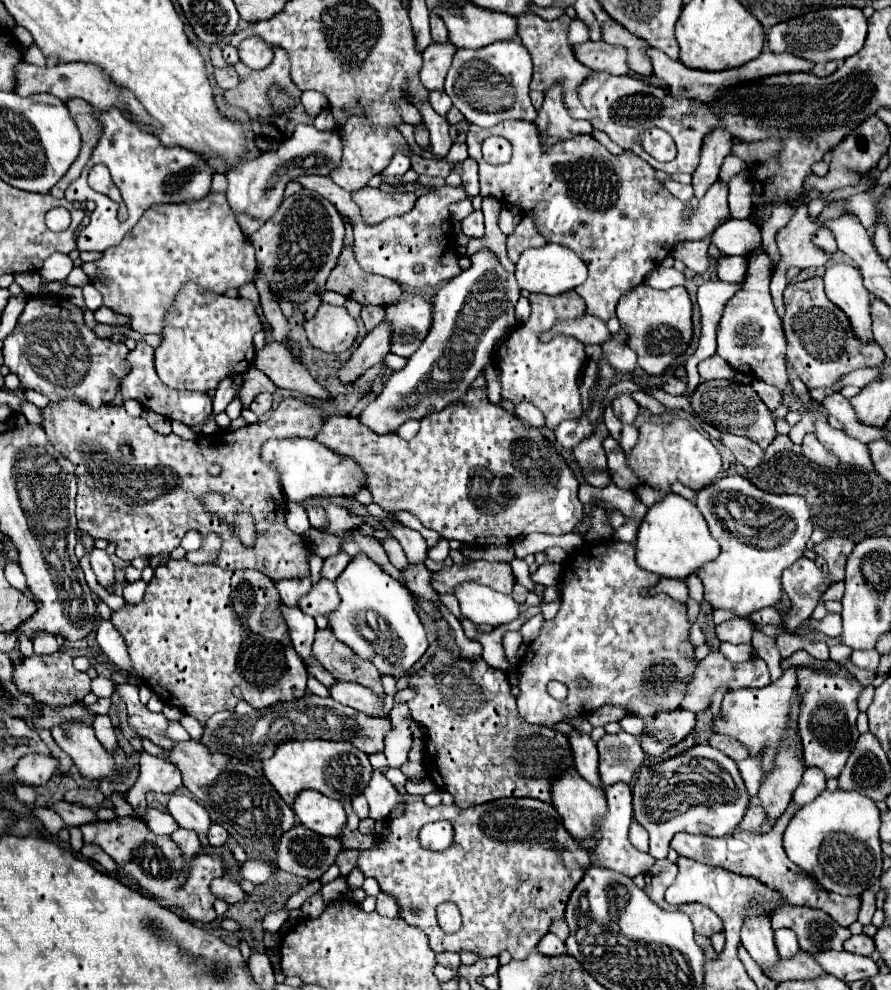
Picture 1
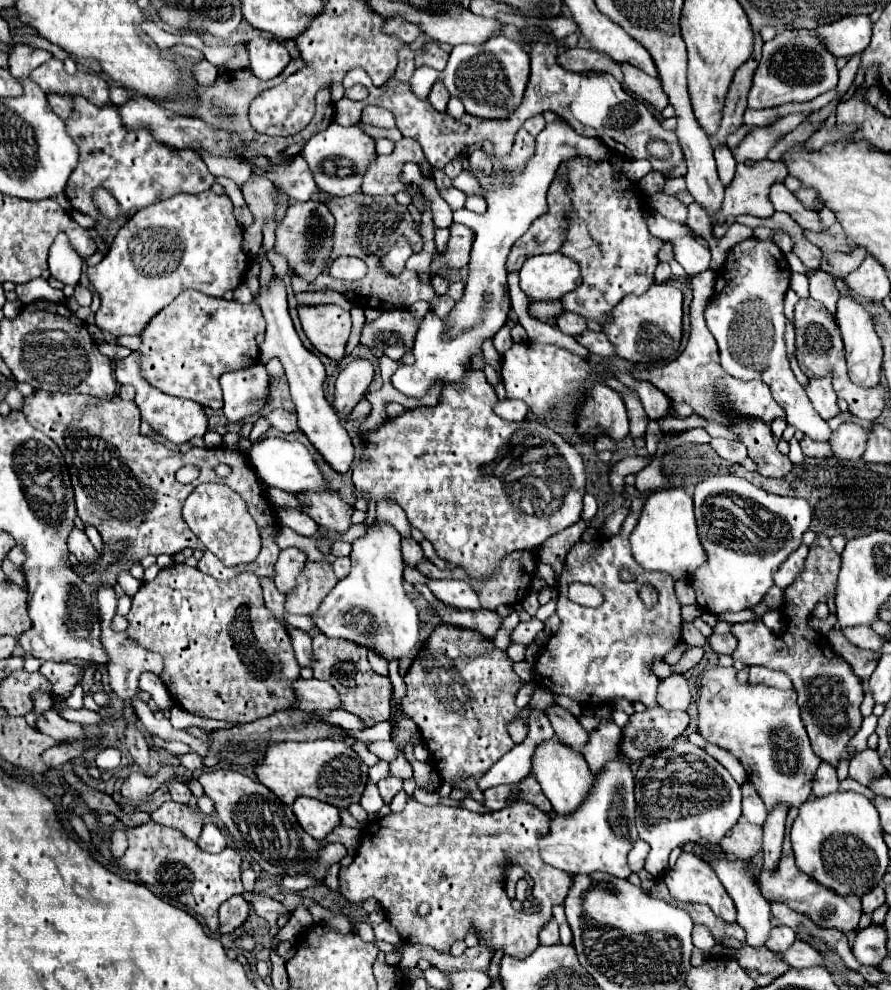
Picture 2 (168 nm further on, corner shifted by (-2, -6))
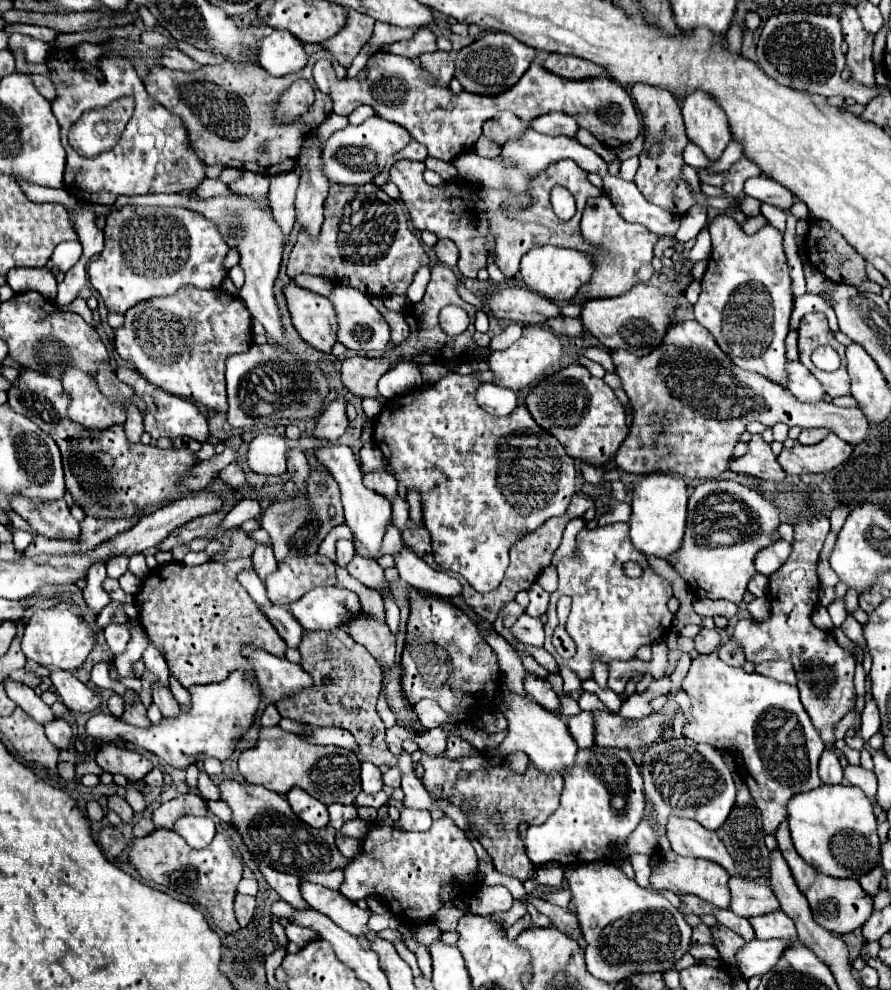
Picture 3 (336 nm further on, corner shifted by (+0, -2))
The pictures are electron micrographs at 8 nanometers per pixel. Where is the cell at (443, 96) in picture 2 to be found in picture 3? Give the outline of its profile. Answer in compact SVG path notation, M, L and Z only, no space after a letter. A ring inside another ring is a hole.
M433 52L433 54L423 54L419 58L421 66L435 78L435 82L443 88L449 86L453 78L453 56L449 52Z

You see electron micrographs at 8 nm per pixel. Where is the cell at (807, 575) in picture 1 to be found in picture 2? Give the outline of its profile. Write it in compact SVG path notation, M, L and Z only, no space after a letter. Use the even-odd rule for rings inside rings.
M801 544L791 556L787 556L787 560L783 562L783 566L779 566L779 570L775 572L775 578L773 578L773 582L781 588L781 590L785 590L797 576L799 576L799 572L803 570L803 560L805 560L805 556L807 556L807 546L805 544Z

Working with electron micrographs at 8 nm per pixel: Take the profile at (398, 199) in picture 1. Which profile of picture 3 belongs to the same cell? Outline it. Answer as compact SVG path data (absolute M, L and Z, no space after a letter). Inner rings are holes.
M365 184L365 186L331 186L329 196L325 200L325 222L323 230L317 240L309 242L305 234L299 234L297 244L291 250L289 264L287 264L287 276L295 278L299 274L313 274L313 276L327 276L335 284L345 284L355 290L361 290L367 296L393 296L401 294L405 296L415 272L429 262L421 242L407 226L407 216L403 206L389 198L379 186Z

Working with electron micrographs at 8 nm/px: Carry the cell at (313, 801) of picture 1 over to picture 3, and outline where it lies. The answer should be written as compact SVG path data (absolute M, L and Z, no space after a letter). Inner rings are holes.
M293 788L289 790L287 794L287 800L293 808L293 812L303 820L307 822L311 828L325 828L329 824L329 812L327 812L327 806L319 800L315 800L313 796L309 796L305 790L301 788Z

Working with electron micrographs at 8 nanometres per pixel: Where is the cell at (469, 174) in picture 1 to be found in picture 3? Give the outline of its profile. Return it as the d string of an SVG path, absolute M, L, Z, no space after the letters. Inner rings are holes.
M481 136L479 140L477 140L477 144L475 144L475 148L473 148L479 156L483 156L483 158L495 158L499 152L501 152L501 148L493 142L493 140L489 140L489 138L485 138L485 136Z

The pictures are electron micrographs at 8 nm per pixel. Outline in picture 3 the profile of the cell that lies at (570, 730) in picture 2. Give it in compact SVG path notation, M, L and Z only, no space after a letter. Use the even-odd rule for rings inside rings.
M527 674L525 676L525 690L527 694L537 702L541 704L545 710L553 712L553 714L559 714L559 706L561 706L561 700L559 696L551 690L551 684L543 678L537 678L535 674Z

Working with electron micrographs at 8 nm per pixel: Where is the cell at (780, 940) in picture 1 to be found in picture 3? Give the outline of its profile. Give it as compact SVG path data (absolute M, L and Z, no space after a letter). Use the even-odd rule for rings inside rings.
M777 910L767 916L753 916L749 918L755 934L759 940L771 940L771 938L797 938L793 920L783 912Z

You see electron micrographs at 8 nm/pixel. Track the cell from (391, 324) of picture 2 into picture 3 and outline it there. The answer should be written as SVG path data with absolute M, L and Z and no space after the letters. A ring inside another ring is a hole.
M335 286L329 300L333 302L337 316L339 316L339 342L343 342L349 350L365 350L365 352L383 352L389 338L391 338L391 328L385 322L383 314L369 302L365 294L359 290L353 290L349 286Z

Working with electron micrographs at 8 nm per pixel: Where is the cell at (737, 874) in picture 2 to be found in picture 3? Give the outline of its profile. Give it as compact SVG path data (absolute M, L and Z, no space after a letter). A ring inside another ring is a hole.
M669 818L667 838L671 842L671 848L677 854L717 862L721 868L727 870L727 874L731 878L741 878L737 868L735 868L733 858L729 856L727 848L725 848L725 844L717 838L717 832L709 832L693 820Z

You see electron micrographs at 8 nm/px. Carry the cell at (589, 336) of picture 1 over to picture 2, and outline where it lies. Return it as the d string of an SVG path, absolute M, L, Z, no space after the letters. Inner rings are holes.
M563 312L559 318L557 318L557 328L561 330L561 332L565 332L565 334L569 334L569 336L577 336L577 334L581 334L583 330L585 330L585 318L583 316L579 316L579 314L571 314L571 312Z

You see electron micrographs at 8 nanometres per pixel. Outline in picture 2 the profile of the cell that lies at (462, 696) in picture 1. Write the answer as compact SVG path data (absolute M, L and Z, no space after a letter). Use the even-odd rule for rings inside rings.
M437 624L403 680L407 684L407 694L401 700L403 712L421 730L421 736L431 752L435 770L445 780L453 780L461 772L471 774L469 780L457 780L455 786L469 790L471 798L483 802L483 792L477 788L477 780L513 746L513 740L507 734L507 722L515 720L517 716L523 716L525 720L529 718L529 708L519 710L515 706L515 694L521 686L521 680L513 672L513 660L503 650L495 648L495 644L481 636L481 632L477 630L467 630L451 624Z

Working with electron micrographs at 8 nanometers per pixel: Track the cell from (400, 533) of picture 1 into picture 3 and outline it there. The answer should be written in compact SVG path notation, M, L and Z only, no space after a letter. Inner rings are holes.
M377 470L377 472L365 474L363 476L363 484L369 490L385 496L389 502L393 502L397 498L397 480L389 472L385 472L385 470Z

